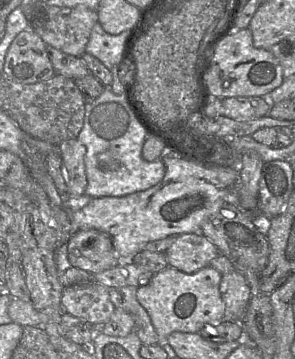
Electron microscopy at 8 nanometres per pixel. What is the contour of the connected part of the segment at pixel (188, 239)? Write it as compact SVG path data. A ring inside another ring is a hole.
M202 233L177 235L165 252L169 266L184 273L194 273L209 266L218 254L218 248Z

